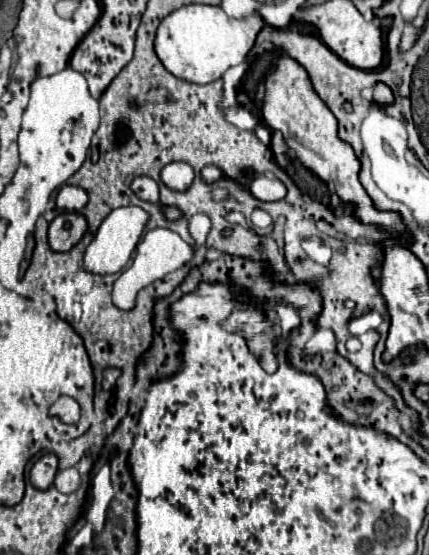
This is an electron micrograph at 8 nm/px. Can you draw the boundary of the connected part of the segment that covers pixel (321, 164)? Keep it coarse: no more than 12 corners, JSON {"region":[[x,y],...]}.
{"region":[[281,52],[263,82],[265,122],[365,224],[361,164],[307,70]]}

